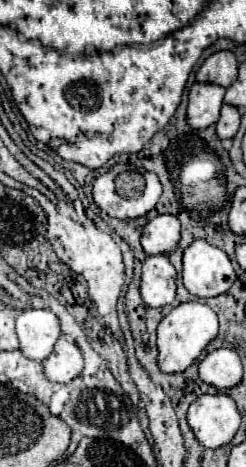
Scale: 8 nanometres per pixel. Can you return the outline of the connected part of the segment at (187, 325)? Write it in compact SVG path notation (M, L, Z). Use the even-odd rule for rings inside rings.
M185 302L173 308L157 326L157 366L161 372L177 374L185 372L207 348L207 344L219 334L219 320L211 306L203 302Z

